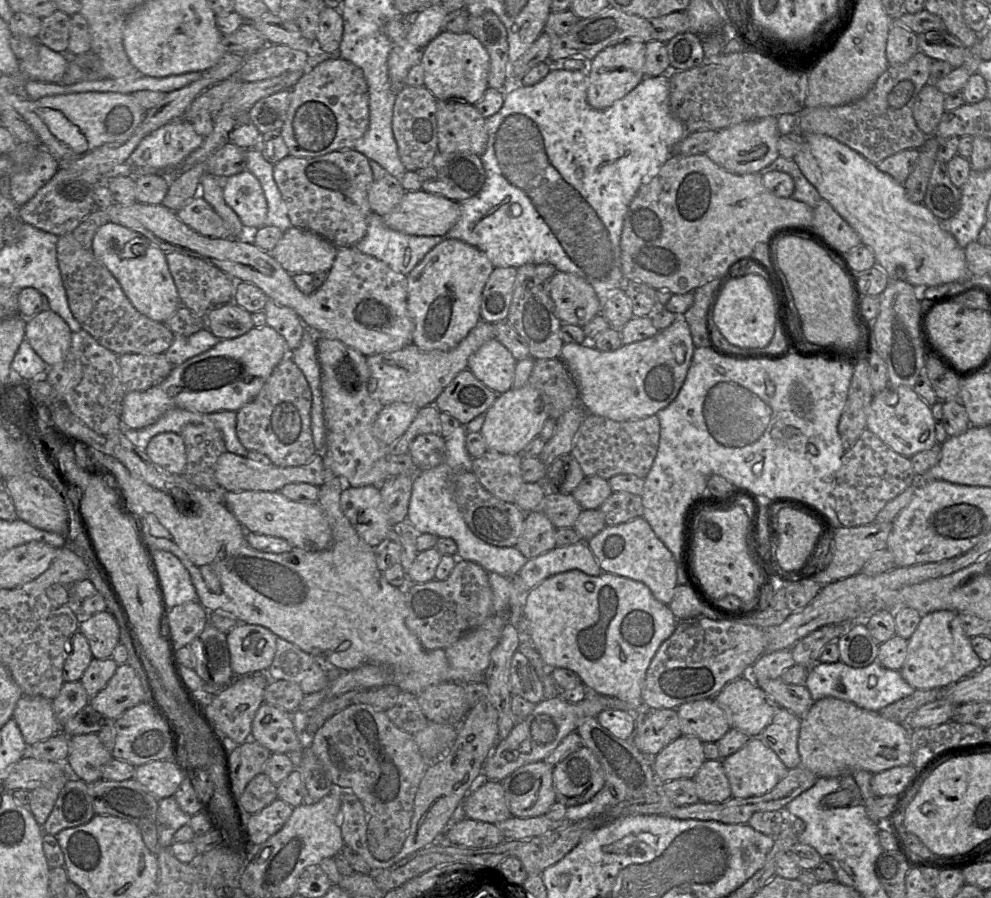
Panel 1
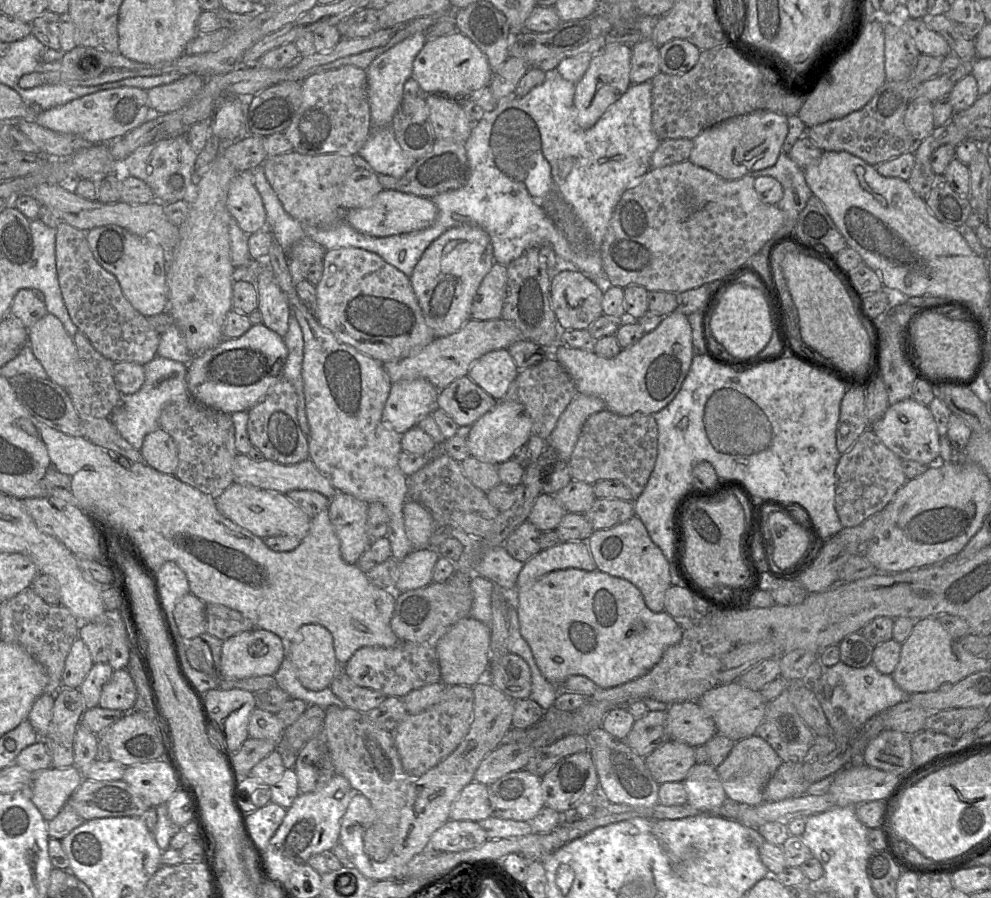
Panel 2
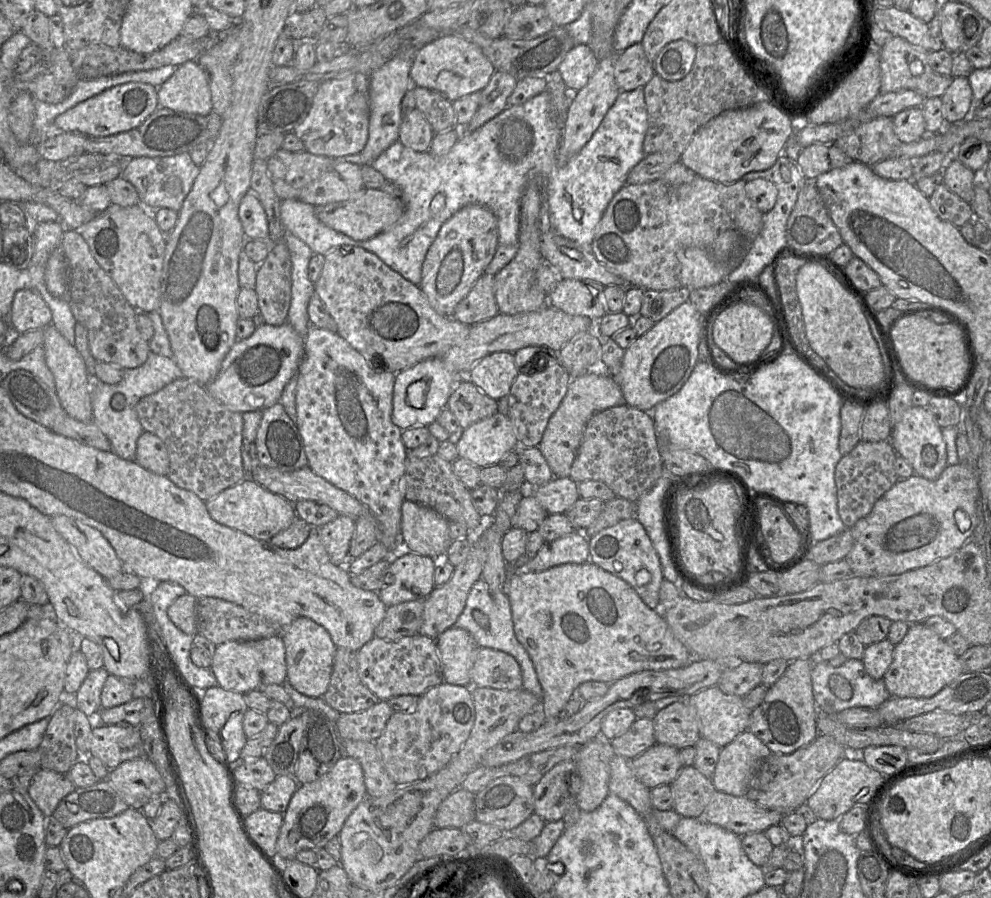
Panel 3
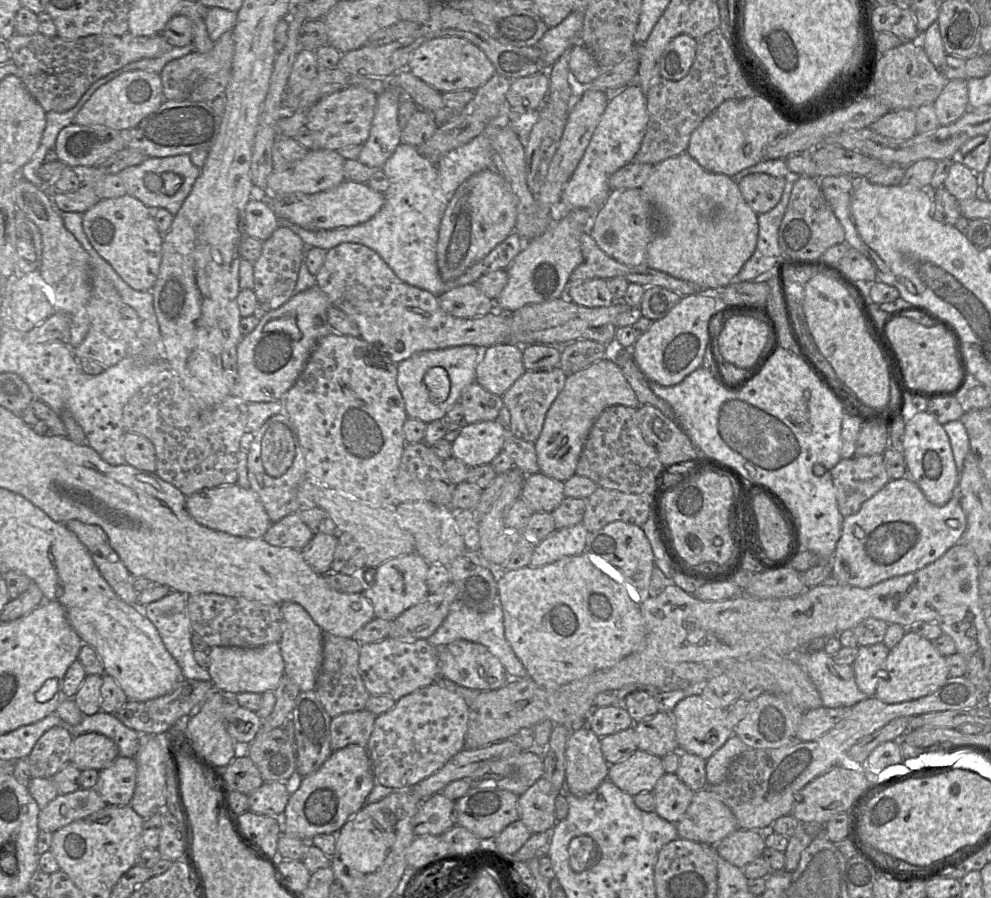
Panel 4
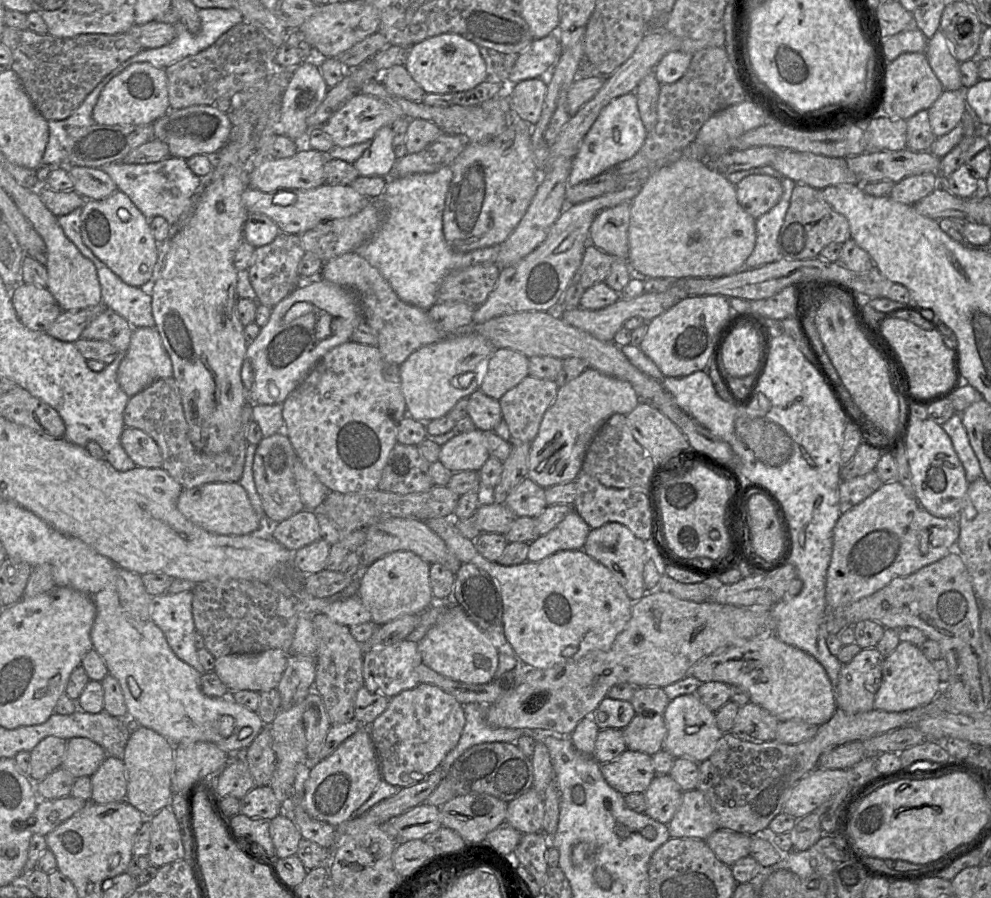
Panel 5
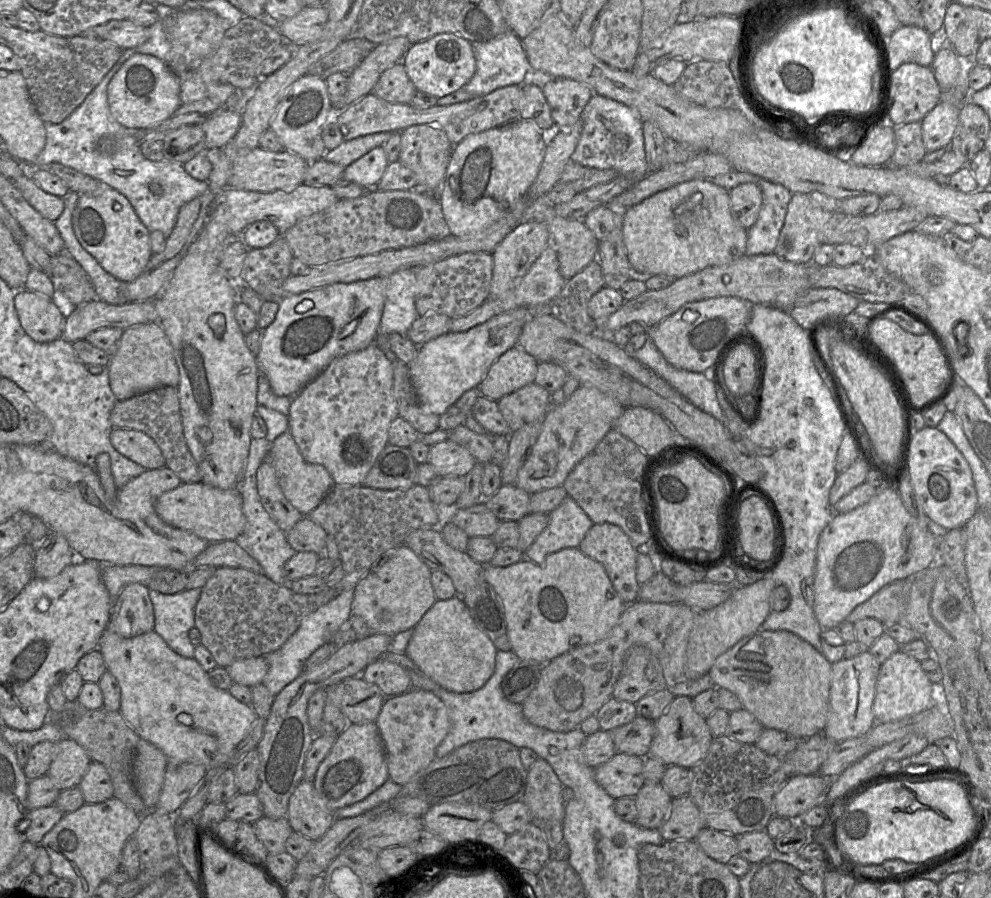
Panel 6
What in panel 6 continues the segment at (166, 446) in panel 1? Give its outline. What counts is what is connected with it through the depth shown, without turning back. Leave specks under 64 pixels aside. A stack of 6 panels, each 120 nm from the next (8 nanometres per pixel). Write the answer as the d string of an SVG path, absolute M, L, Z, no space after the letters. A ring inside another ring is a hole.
M113 428L110 433L110 442L120 454L146 470L165 467L165 458L160 448L142 431Z

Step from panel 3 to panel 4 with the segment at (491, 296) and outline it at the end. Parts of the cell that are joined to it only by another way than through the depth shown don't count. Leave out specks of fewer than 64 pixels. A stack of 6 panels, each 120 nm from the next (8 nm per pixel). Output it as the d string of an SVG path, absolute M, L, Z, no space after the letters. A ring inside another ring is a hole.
M473 283L463 285L438 296L440 307L456 318L475 318L494 310L495 302Z

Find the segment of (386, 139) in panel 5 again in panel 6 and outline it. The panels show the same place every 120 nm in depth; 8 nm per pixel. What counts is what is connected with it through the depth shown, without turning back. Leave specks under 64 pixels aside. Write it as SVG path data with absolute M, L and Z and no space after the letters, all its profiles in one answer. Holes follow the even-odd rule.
M384 146L376 147L344 170L343 179L374 189L389 165Z

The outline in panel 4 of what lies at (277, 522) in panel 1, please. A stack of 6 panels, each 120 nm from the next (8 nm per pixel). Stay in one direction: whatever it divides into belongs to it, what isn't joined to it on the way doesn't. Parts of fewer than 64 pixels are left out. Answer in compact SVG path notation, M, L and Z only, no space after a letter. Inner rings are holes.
M238 484L205 488L191 494L186 497L186 508L199 524L237 536L262 538L273 524L258 493Z

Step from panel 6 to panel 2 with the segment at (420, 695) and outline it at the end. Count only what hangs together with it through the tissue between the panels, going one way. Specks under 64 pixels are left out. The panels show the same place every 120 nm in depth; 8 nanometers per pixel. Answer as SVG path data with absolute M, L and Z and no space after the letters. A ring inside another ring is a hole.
M449 685L442 699L417 713L408 713L393 731L394 742L405 772L418 779L445 760L462 742L473 721L474 691L468 685Z

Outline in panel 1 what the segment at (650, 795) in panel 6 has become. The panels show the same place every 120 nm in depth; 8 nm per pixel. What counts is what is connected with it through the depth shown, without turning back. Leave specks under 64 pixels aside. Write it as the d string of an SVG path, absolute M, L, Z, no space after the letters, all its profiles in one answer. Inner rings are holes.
M721 759L706 760L693 779L701 802L719 803L732 797L730 783Z

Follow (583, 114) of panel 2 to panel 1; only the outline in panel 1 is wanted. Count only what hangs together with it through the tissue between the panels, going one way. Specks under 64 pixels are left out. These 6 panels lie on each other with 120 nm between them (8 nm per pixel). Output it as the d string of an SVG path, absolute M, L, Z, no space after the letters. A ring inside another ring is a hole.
M642 41L621 42L600 51L588 62L586 70L589 105L596 110L603 110L627 95L645 78L645 61L646 43Z

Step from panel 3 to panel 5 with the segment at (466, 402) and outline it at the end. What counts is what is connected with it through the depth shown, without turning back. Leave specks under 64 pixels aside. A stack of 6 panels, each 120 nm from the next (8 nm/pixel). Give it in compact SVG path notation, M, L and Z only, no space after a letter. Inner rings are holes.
M480 389L468 396L467 416L482 431L494 432L503 420L499 400L487 396Z

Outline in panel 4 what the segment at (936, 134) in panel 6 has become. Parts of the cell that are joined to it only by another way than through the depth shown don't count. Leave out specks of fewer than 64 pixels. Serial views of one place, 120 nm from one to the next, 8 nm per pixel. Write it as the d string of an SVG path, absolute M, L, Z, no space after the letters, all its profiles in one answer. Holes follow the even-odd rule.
M947 80L934 101L934 107L940 125L945 126L958 120L969 109L966 80Z

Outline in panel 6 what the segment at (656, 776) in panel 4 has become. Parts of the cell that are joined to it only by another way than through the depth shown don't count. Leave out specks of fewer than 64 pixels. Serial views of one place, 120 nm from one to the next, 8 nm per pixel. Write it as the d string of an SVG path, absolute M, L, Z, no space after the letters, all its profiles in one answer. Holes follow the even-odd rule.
M616 753L594 769L597 783L614 799L635 797L644 786L643 757Z

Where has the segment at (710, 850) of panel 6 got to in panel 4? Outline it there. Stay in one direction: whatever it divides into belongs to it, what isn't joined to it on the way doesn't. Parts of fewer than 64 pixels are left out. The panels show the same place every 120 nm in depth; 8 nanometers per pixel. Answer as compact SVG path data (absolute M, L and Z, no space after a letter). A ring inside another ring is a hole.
M738 829L723 838L714 847L719 856L742 868L762 855L766 848L765 833L756 830Z

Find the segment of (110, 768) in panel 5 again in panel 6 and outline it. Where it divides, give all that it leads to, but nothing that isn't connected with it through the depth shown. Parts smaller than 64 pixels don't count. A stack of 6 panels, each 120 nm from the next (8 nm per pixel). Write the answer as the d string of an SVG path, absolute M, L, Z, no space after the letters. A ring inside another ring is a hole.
M92 761L79 783L83 798L87 804L104 802L113 797L113 784L103 764Z

